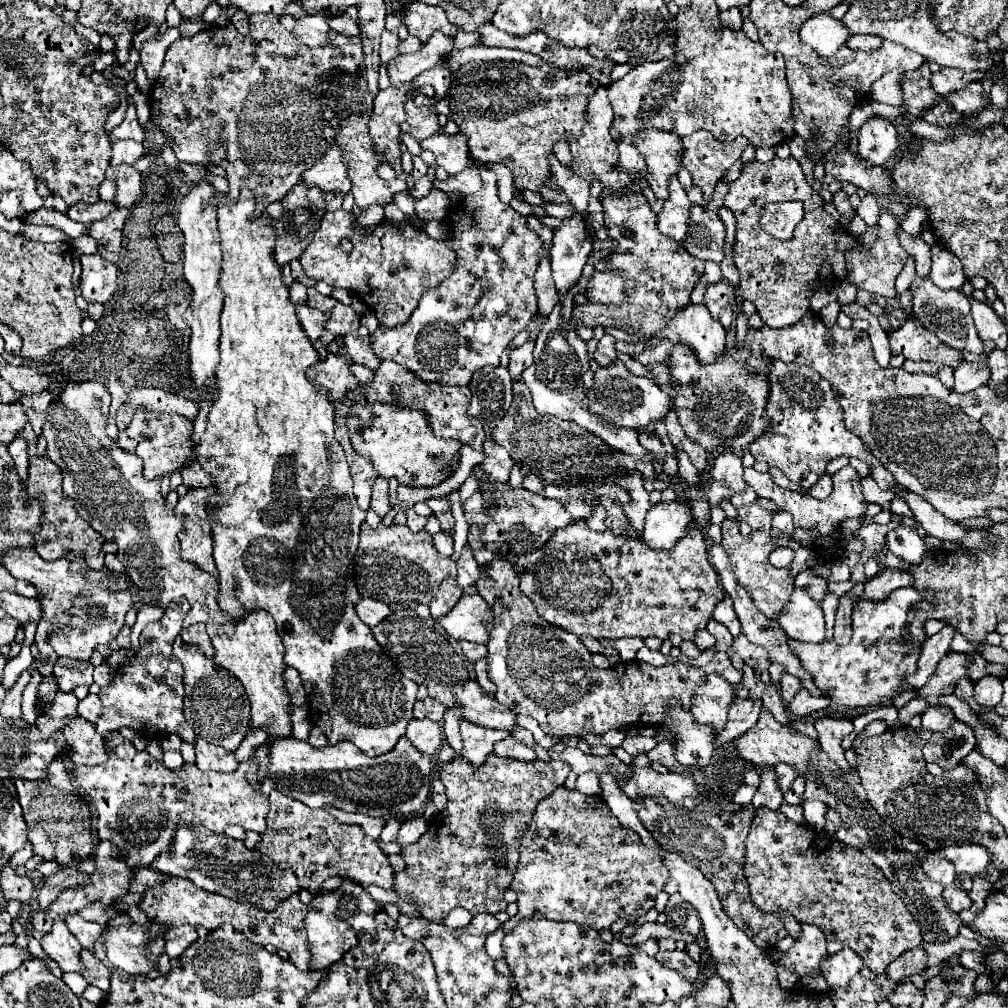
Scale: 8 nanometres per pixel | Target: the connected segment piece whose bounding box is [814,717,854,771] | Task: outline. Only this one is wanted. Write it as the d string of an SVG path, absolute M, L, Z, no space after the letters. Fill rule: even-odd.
M820 717L814 723L818 731L818 743L828 753L828 757L840 767L850 771L850 765L844 759L844 749L840 747L840 741L844 735L852 733L854 727L848 719L832 719L832 717Z

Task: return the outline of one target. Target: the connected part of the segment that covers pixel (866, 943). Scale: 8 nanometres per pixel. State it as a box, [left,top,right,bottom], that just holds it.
[746,809,922,975]

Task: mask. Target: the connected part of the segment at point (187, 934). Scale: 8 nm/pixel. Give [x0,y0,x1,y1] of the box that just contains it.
[166,925,198,959]

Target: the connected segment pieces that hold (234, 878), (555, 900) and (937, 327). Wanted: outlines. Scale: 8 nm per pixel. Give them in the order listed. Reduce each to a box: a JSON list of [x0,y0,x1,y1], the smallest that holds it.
[[152,825,300,911],[510,785,668,931],[908,275,983,352]]

